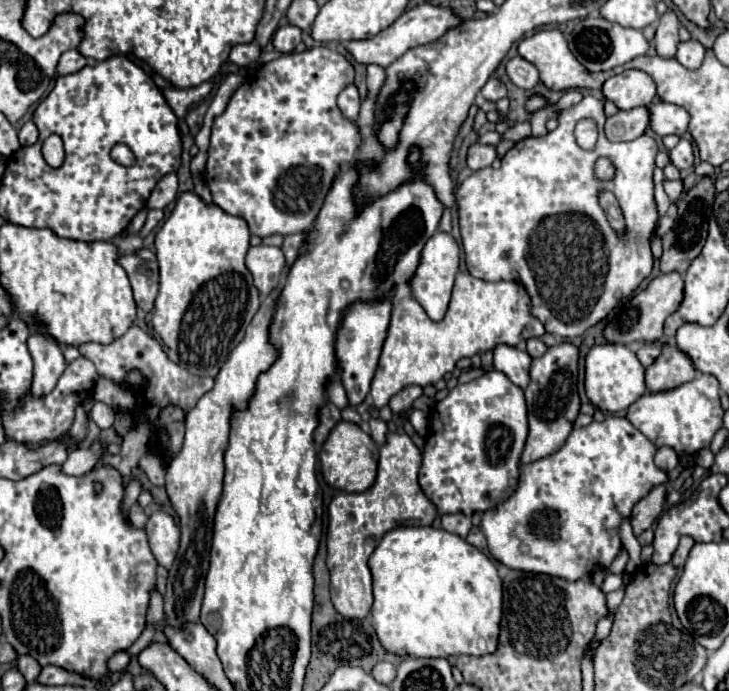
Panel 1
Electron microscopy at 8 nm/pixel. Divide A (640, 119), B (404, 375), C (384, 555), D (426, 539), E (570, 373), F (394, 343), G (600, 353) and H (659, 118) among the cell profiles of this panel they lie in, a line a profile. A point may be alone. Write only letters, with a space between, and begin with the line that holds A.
A
B F
C D
E
G
H

